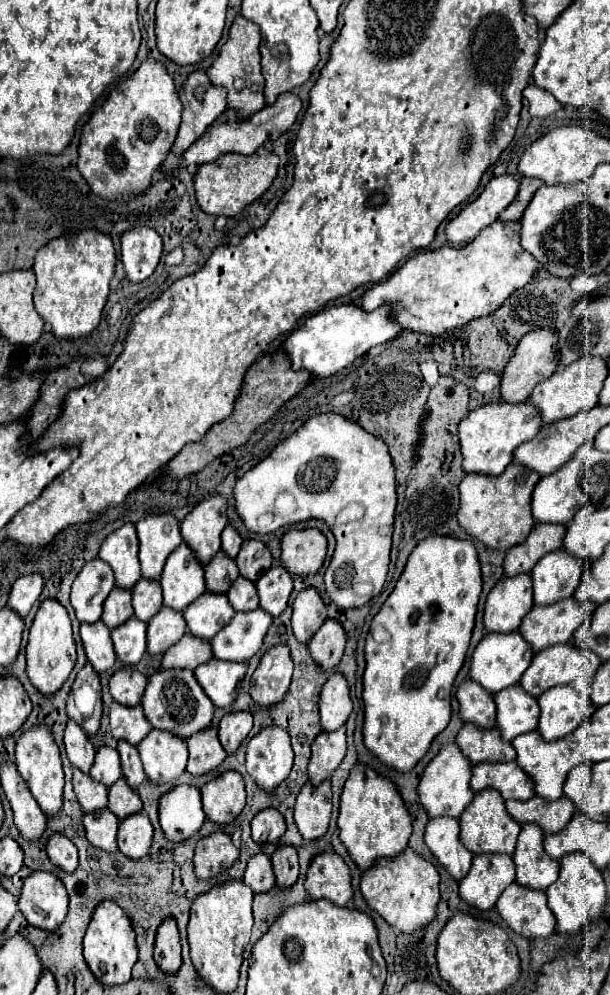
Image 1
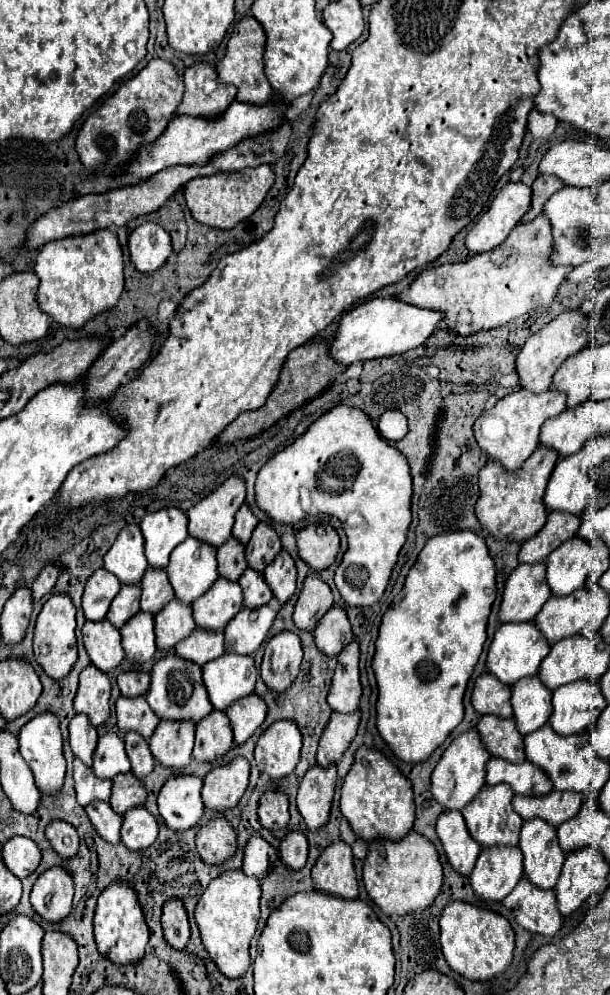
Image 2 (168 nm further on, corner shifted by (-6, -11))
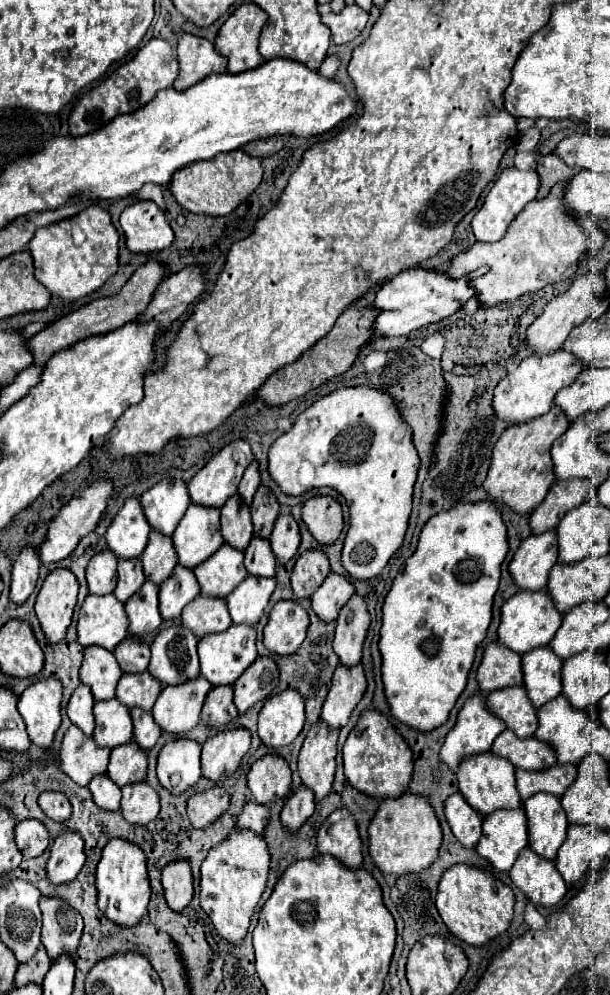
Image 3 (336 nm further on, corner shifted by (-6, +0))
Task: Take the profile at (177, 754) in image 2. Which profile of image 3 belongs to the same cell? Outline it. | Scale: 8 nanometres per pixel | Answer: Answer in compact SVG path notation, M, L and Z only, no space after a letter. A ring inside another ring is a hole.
M203 676L191 678L183 684L165 686L153 706L153 718L165 732L183 734L191 730L201 716L201 706L205 702L211 682Z

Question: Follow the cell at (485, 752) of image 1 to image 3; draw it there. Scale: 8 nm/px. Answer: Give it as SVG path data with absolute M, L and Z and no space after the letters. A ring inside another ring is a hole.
M523 686L489 692L487 706L521 738L529 738L537 730L537 710L525 696Z

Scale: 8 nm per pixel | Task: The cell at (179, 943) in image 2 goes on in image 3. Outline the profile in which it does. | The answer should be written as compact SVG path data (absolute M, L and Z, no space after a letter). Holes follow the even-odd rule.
M173 860L161 870L161 884L171 910L181 912L193 896L193 876L187 860Z

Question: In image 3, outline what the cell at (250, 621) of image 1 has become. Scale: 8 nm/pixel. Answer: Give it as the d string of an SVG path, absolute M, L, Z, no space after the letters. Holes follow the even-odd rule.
M247 576L227 598L233 622L257 624L275 590L275 578Z

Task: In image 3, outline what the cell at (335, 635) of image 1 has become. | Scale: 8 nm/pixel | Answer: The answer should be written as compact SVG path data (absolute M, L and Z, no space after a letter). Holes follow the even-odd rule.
M329 572L329 576L323 580L323 584L313 594L311 604L319 618L323 618L325 622L331 622L331 620L337 620L341 606L353 594L355 594L355 586L345 576Z

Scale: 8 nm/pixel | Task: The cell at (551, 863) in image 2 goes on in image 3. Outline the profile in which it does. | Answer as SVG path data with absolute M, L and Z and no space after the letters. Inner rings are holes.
M537 792L523 802L529 822L529 848L539 856L553 860L559 846L565 842L569 820L561 810L561 800L555 794Z

